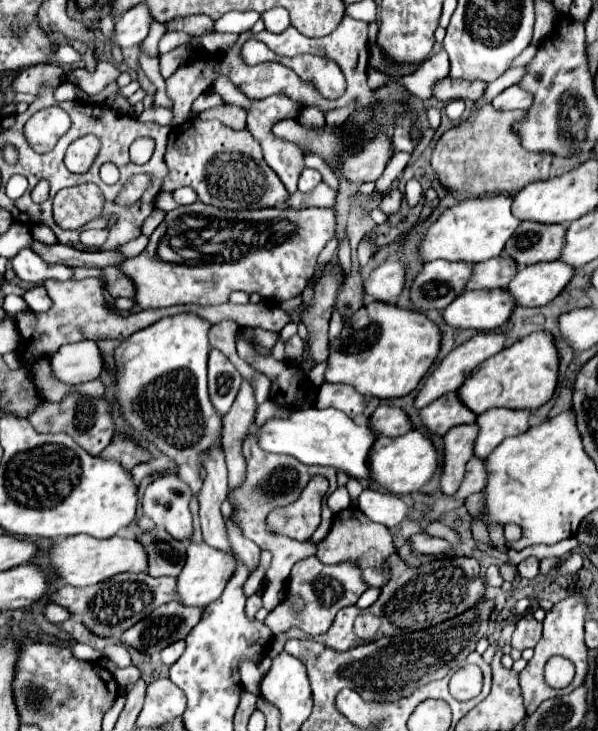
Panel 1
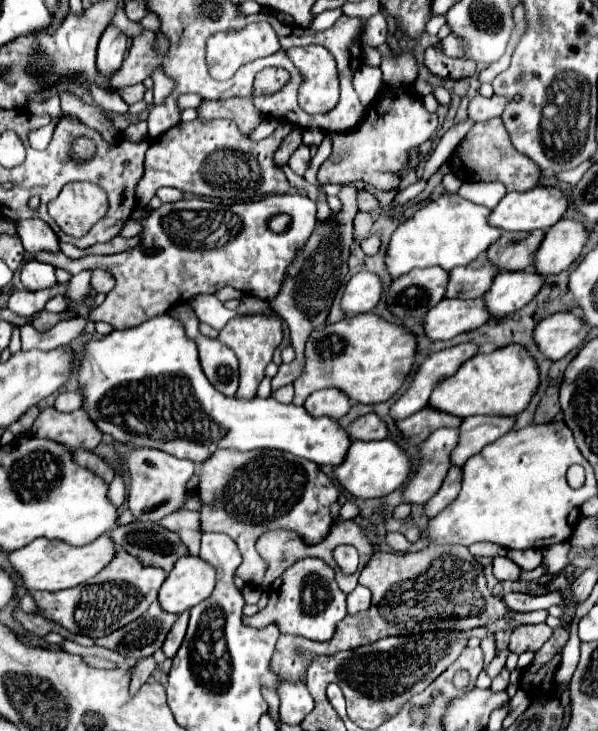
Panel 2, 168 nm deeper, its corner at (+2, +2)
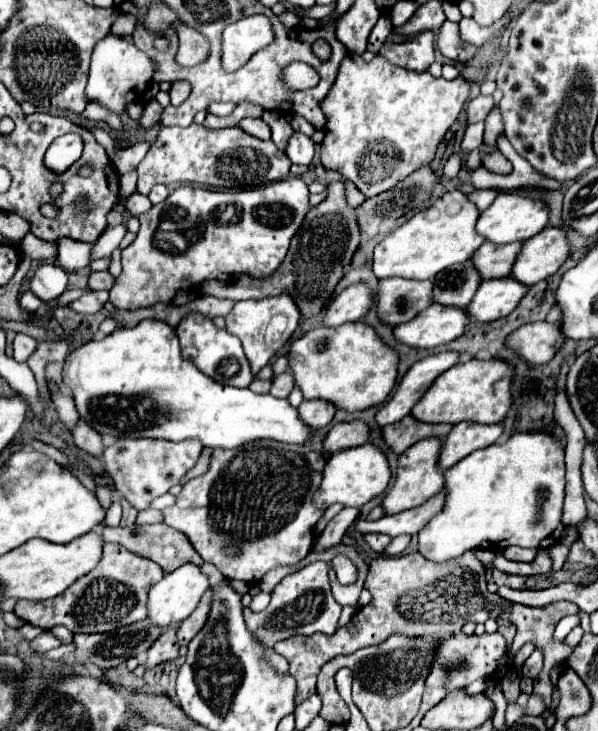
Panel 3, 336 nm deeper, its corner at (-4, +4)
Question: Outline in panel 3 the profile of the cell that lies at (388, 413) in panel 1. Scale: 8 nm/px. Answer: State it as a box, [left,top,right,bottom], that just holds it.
[324,420,370,454]

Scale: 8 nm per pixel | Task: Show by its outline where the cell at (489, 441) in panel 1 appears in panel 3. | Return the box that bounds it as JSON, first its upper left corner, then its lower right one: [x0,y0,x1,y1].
[438,422,504,470]

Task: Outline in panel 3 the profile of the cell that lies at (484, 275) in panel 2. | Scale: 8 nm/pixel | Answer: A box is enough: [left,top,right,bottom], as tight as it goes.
[434,262,482,308]

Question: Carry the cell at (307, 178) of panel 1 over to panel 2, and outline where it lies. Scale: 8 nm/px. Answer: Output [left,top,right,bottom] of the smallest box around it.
[288,144,310,174]

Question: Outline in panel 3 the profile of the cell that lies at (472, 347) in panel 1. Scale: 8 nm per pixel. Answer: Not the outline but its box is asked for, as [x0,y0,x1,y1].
[376,352,460,426]

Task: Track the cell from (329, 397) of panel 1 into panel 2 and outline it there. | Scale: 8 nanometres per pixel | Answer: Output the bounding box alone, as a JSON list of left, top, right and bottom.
[304,388,350,420]

